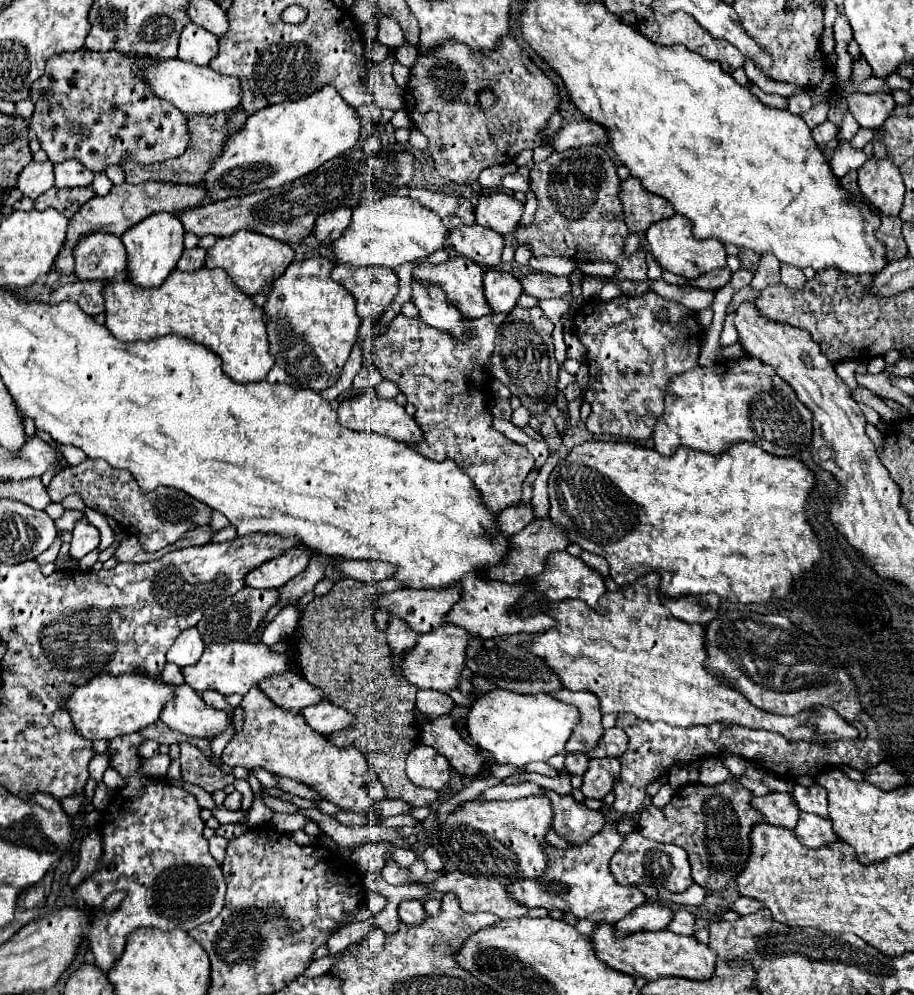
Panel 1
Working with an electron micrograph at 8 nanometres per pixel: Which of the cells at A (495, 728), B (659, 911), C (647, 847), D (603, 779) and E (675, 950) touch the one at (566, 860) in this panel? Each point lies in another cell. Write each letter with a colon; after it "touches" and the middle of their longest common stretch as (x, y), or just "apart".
A: apart
B: touches (631, 911)
C: touches (612, 872)
D: apart
E: touches (605, 920)

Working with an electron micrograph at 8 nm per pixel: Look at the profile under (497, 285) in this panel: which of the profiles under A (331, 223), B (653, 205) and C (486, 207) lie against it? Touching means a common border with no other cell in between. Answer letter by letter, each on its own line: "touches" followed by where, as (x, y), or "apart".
A: apart
B: apart
C: apart

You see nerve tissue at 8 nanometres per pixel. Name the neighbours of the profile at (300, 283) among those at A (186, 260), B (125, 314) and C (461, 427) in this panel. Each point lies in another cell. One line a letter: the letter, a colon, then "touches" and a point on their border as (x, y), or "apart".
A: apart
B: touches (268, 343)
C: touches (360, 328)

